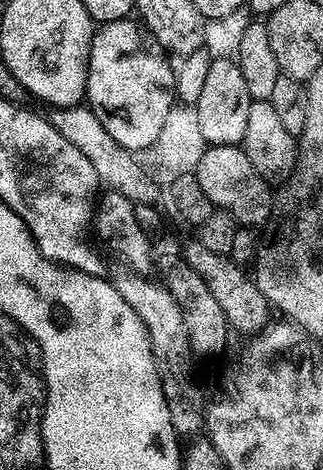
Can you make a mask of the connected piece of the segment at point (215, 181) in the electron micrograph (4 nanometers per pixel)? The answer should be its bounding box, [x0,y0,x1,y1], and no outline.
[195,145,274,228]

